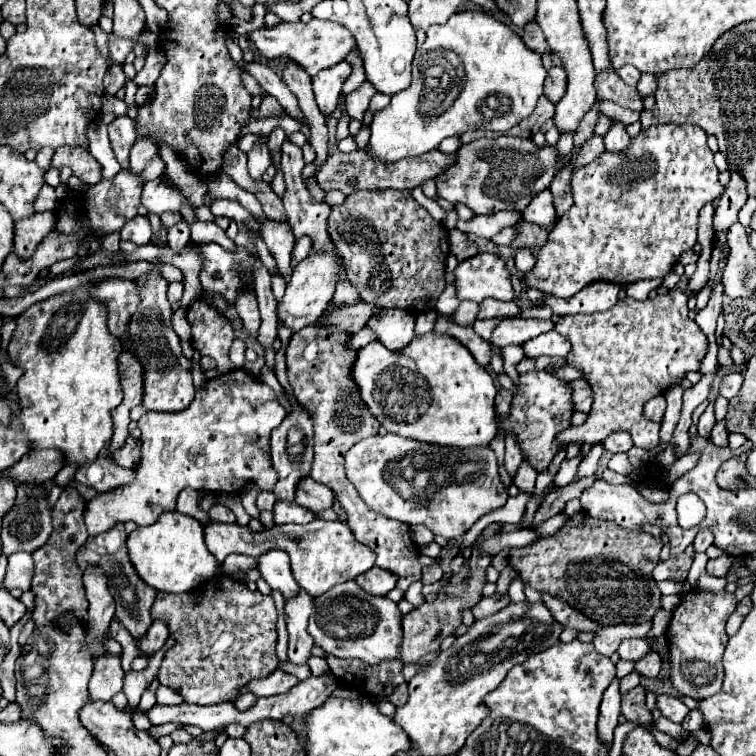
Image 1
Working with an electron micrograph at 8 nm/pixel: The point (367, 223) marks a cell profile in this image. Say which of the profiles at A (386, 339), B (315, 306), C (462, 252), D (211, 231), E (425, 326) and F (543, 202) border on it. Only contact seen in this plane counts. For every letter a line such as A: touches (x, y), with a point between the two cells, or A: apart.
A: touches (398, 307)
B: touches (341, 260)
C: touches (448, 241)
D: apart
E: touches (426, 311)
F: apart

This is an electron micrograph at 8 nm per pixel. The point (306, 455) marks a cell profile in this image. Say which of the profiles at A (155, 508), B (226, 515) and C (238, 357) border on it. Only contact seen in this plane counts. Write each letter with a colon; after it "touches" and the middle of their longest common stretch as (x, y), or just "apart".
A: touches (270, 452)
B: apart
C: apart

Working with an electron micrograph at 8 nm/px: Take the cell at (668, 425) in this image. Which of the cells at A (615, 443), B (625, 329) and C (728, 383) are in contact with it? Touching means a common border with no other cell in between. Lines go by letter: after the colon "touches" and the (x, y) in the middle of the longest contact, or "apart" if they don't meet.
A: apart
B: touches (658, 433)
C: apart

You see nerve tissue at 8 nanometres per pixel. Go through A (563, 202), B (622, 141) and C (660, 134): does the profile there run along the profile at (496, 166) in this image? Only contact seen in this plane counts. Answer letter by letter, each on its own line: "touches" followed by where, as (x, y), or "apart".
A: touches (560, 170)
B: touches (604, 142)
C: touches (592, 160)

